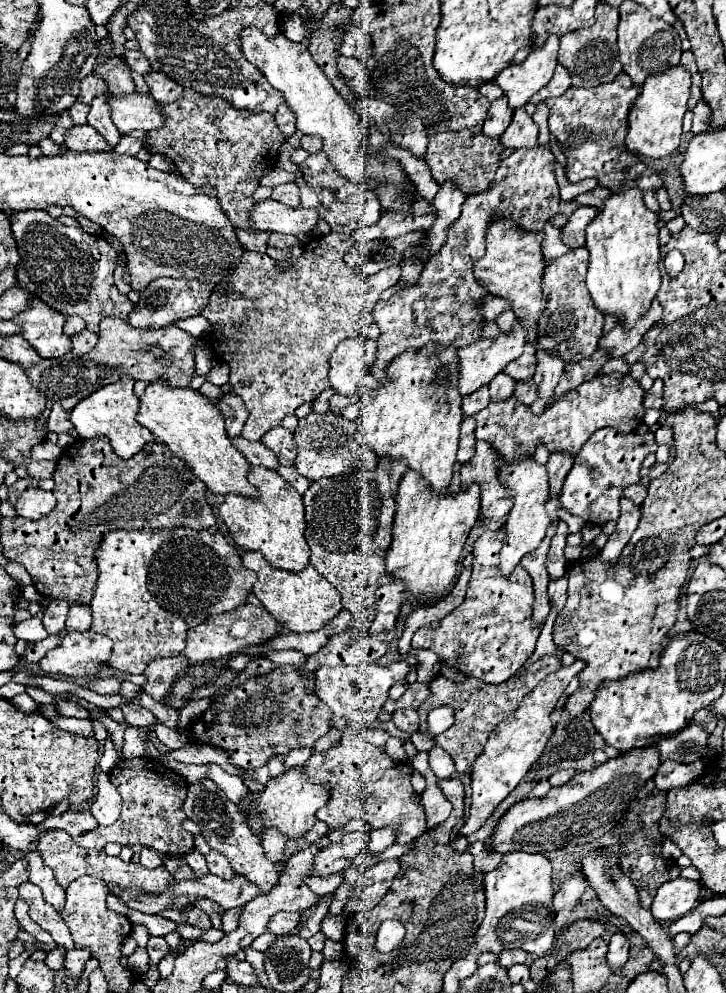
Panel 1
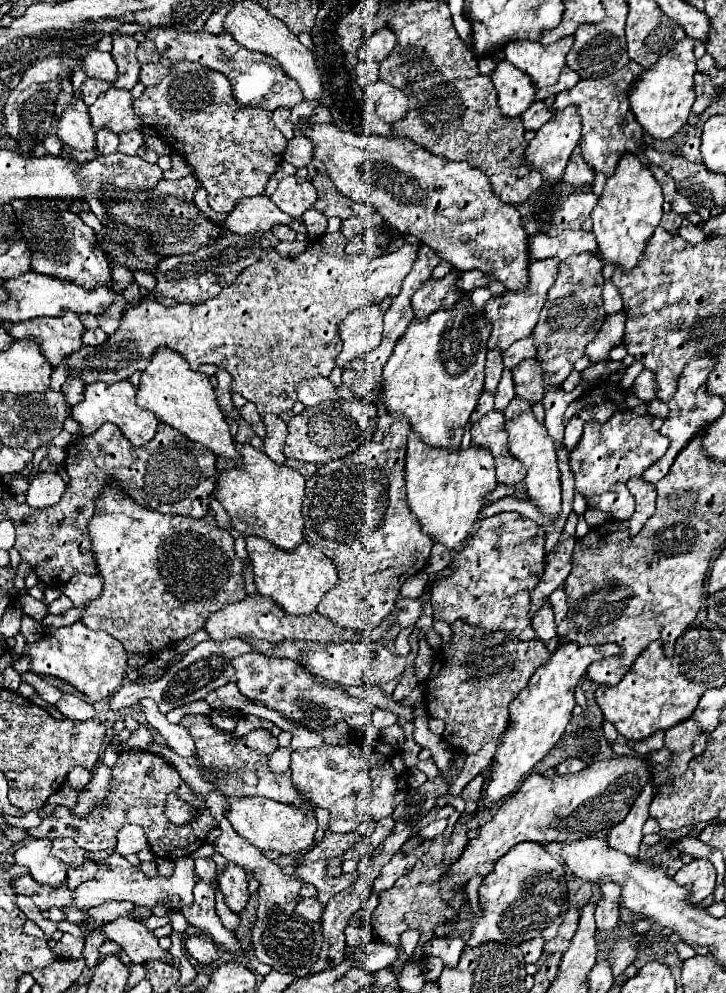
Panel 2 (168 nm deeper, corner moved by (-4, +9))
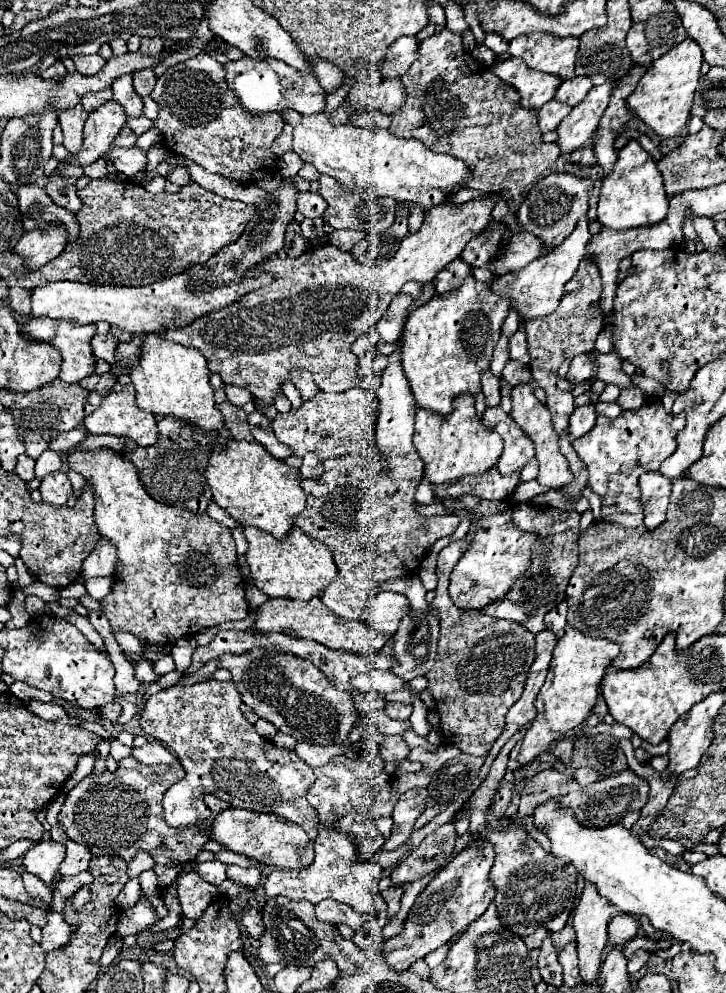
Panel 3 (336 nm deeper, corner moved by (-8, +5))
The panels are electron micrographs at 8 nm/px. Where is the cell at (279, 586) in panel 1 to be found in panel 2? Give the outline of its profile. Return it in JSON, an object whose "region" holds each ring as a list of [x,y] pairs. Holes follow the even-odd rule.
{"region":[[[256,535],[246,537],[246,551],[254,565],[254,585],[260,595],[272,597],[286,613],[294,615],[308,615],[314,613],[320,599],[338,583],[338,571],[320,549],[308,545],[306,541],[300,543],[294,551],[284,551],[272,545],[266,539]]]}

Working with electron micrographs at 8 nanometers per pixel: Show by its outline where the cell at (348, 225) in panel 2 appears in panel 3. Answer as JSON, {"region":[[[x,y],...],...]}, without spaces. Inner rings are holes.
{"region":[[[342,229],[342,231],[332,231],[328,239],[330,239],[336,247],[340,247],[340,249],[344,249],[344,251],[350,251],[364,235],[366,235],[364,231],[354,231],[354,229],[346,231],[346,229]]]}

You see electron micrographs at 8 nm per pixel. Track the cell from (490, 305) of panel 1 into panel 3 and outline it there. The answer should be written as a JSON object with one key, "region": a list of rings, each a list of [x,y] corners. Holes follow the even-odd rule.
{"region":[[[454,259],[446,269],[442,269],[438,275],[436,275],[436,291],[442,295],[442,293],[450,293],[454,291],[456,287],[462,285],[462,281],[472,275],[472,269],[460,261],[460,259]]]}

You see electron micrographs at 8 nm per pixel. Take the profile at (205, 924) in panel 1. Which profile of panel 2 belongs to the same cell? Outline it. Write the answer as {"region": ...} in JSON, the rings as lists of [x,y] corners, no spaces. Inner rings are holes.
{"region":[[[214,855],[212,859],[216,863],[216,877],[212,881],[200,879],[194,889],[192,905],[180,909],[180,913],[186,917],[188,925],[210,935],[220,949],[236,953],[236,951],[240,951],[240,943],[236,941],[232,931],[224,929],[224,925],[220,923],[220,919],[214,911],[214,895],[216,895],[218,879],[220,879],[220,873],[224,873],[224,865],[228,865],[228,861],[222,855]]]}

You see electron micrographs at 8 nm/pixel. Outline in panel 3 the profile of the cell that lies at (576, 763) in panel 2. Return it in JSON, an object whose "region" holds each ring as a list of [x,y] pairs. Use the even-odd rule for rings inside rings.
{"region":[[[576,769],[574,771],[574,781],[580,783],[580,785],[588,785],[588,783],[592,783],[596,779],[598,779],[598,773],[592,771],[592,769]]]}

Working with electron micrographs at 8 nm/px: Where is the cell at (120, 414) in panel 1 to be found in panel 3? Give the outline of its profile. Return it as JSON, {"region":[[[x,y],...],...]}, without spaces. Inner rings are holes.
{"region":[[[116,383],[108,395],[90,393],[88,403],[94,407],[94,411],[84,419],[84,427],[88,429],[90,435],[104,435],[104,433],[120,435],[120,437],[128,437],[136,441],[142,447],[150,447],[158,437],[156,419],[152,413],[140,411],[134,399],[136,399],[136,389],[132,385],[120,385],[120,383]]]}

